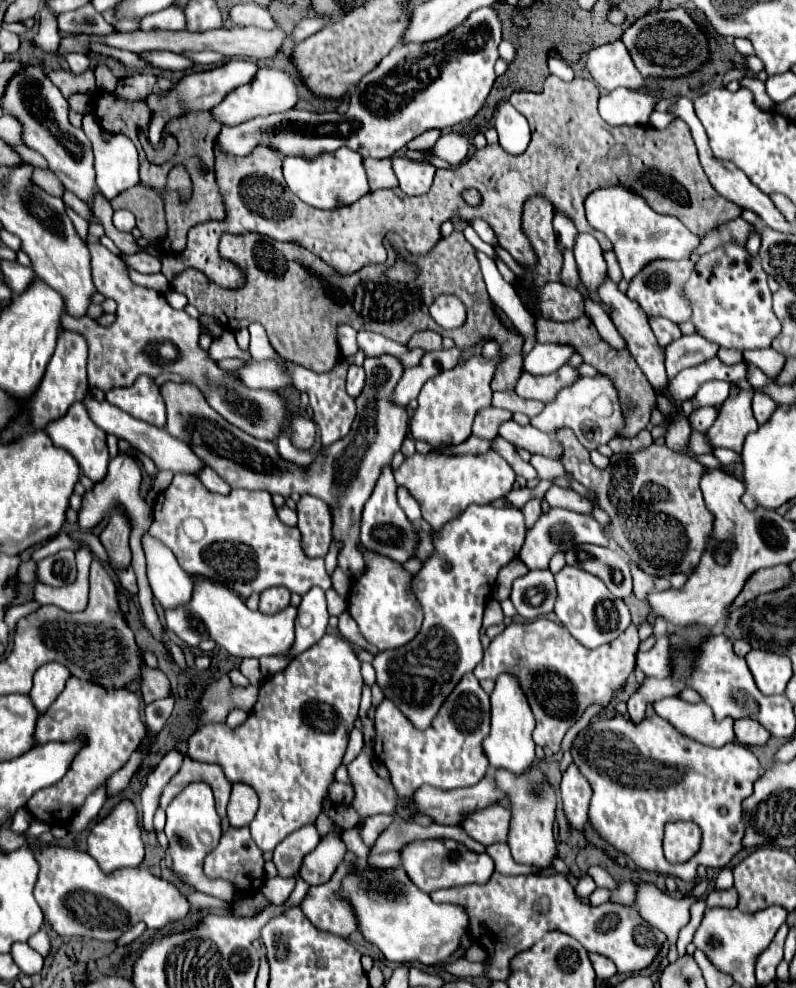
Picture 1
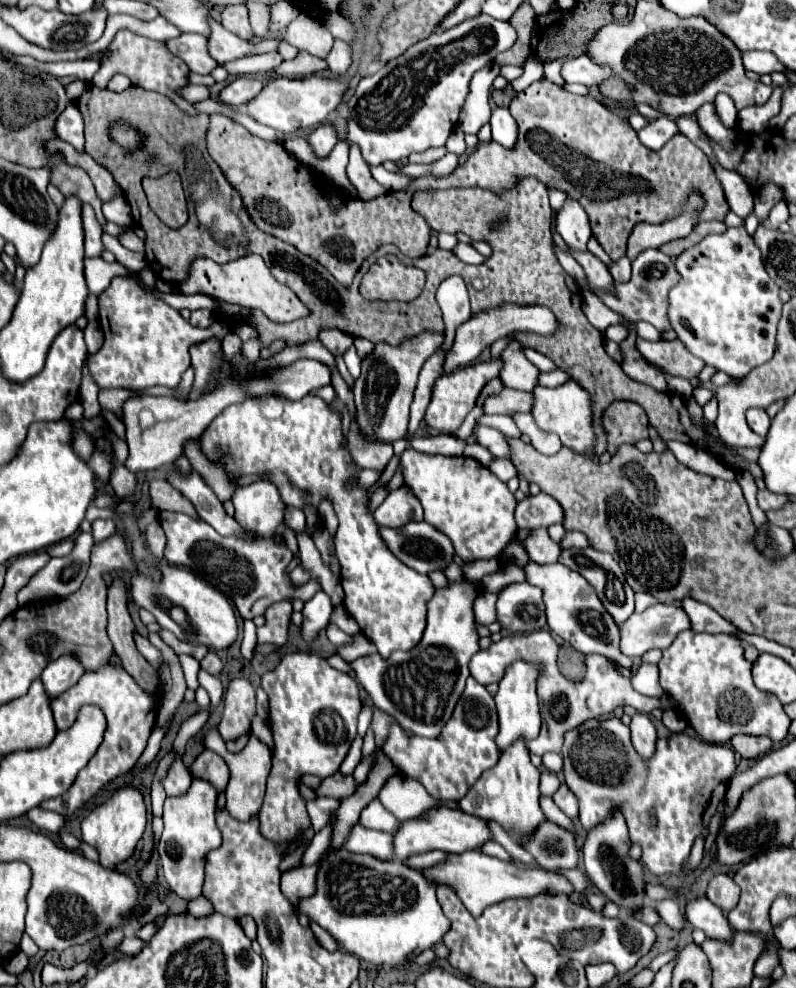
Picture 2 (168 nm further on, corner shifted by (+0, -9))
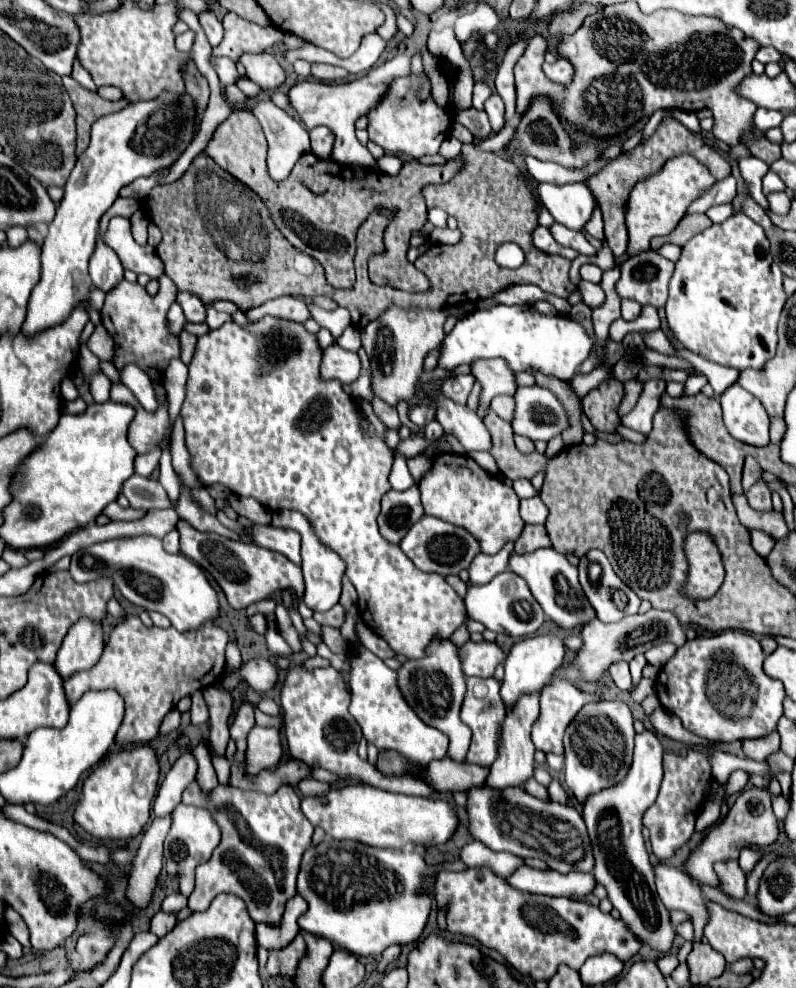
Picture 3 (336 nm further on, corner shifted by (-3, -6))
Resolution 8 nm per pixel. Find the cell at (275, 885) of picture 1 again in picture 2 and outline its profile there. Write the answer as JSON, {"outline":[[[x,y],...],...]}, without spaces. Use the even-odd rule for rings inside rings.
{"outline":[[[344,847],[330,851],[318,863],[316,893],[300,901],[300,913],[308,915],[312,923],[318,923],[322,929],[326,929],[348,953],[374,965],[388,967],[404,963],[424,949],[432,949],[442,941],[444,931],[448,931],[448,919],[442,915],[436,899],[436,883],[428,881],[422,871],[412,869],[402,861],[382,861],[372,855],[350,853]]]}

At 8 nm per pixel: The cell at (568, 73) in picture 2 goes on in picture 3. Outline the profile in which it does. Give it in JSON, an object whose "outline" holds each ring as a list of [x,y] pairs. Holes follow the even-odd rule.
{"outline":[[[559,58],[555,64],[547,64],[547,62],[545,62],[545,64],[543,64],[543,72],[547,74],[549,80],[567,86],[567,84],[571,82],[573,68],[571,68],[571,64],[569,64],[567,60],[561,60],[561,58]]]}

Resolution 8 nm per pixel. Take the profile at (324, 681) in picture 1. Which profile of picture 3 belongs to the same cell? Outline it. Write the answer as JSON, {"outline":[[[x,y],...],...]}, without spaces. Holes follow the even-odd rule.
{"outline":[[[297,664],[289,668],[283,686],[281,686],[281,700],[293,700],[293,704],[281,704],[285,716],[285,738],[287,748],[293,758],[305,762],[307,766],[319,766],[329,772],[337,772],[343,778],[361,778],[363,782],[385,788],[385,790],[401,790],[403,794],[419,794],[429,796],[433,790],[423,782],[411,776],[383,776],[375,768],[357,756],[357,744],[363,738],[359,722],[349,714],[351,694],[347,692],[347,684],[333,666],[329,668],[305,668]]]}

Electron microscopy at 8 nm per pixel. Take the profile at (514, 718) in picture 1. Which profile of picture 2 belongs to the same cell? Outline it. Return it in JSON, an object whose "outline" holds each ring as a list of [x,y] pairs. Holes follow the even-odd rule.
{"outline":[[[514,661],[500,681],[500,689],[496,693],[496,707],[500,717],[500,733],[498,733],[498,747],[504,751],[508,743],[514,743],[516,737],[524,737],[526,741],[534,739],[540,733],[540,705],[536,697],[536,681],[540,675],[538,663],[528,661]]]}

